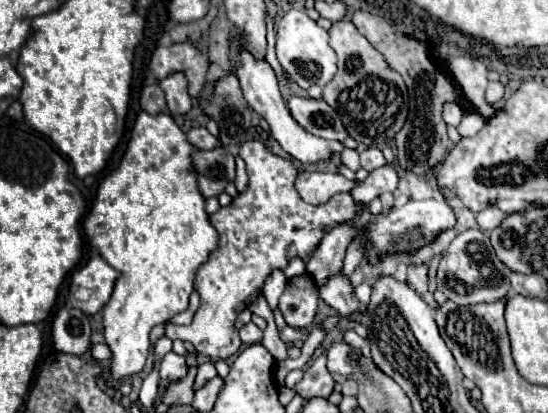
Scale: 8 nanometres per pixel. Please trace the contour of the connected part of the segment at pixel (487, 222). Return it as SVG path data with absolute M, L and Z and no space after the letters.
M489 206L477 214L477 224L481 230L493 232L501 224L503 218L505 218L505 214L501 210L497 210L497 206Z

